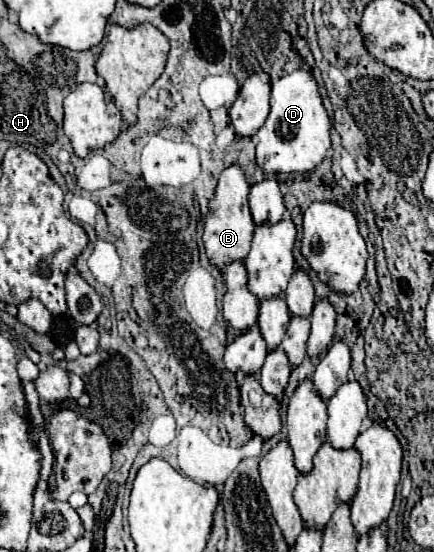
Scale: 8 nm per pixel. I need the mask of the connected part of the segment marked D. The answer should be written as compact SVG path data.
M293 71L271 85L271 111L265 125L255 135L257 165L265 175L309 173L325 159L331 147L329 129L331 121L313 75L307 71Z

